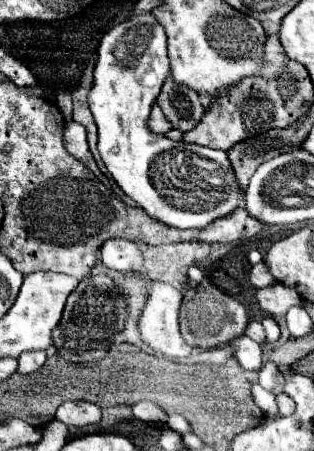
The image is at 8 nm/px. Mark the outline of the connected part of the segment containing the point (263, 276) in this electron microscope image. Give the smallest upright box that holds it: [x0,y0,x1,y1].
[249,262,275,289]

